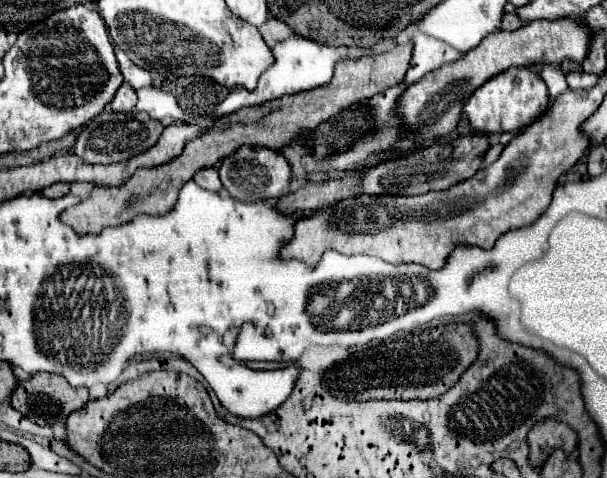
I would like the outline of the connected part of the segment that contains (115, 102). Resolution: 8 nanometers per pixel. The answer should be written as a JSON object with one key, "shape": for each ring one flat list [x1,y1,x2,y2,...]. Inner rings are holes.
{"shape":[[122,83,120,89,116,91,110,107,112,111,120,111,120,113,130,113,136,105,136,91,128,85,128,83]]}

